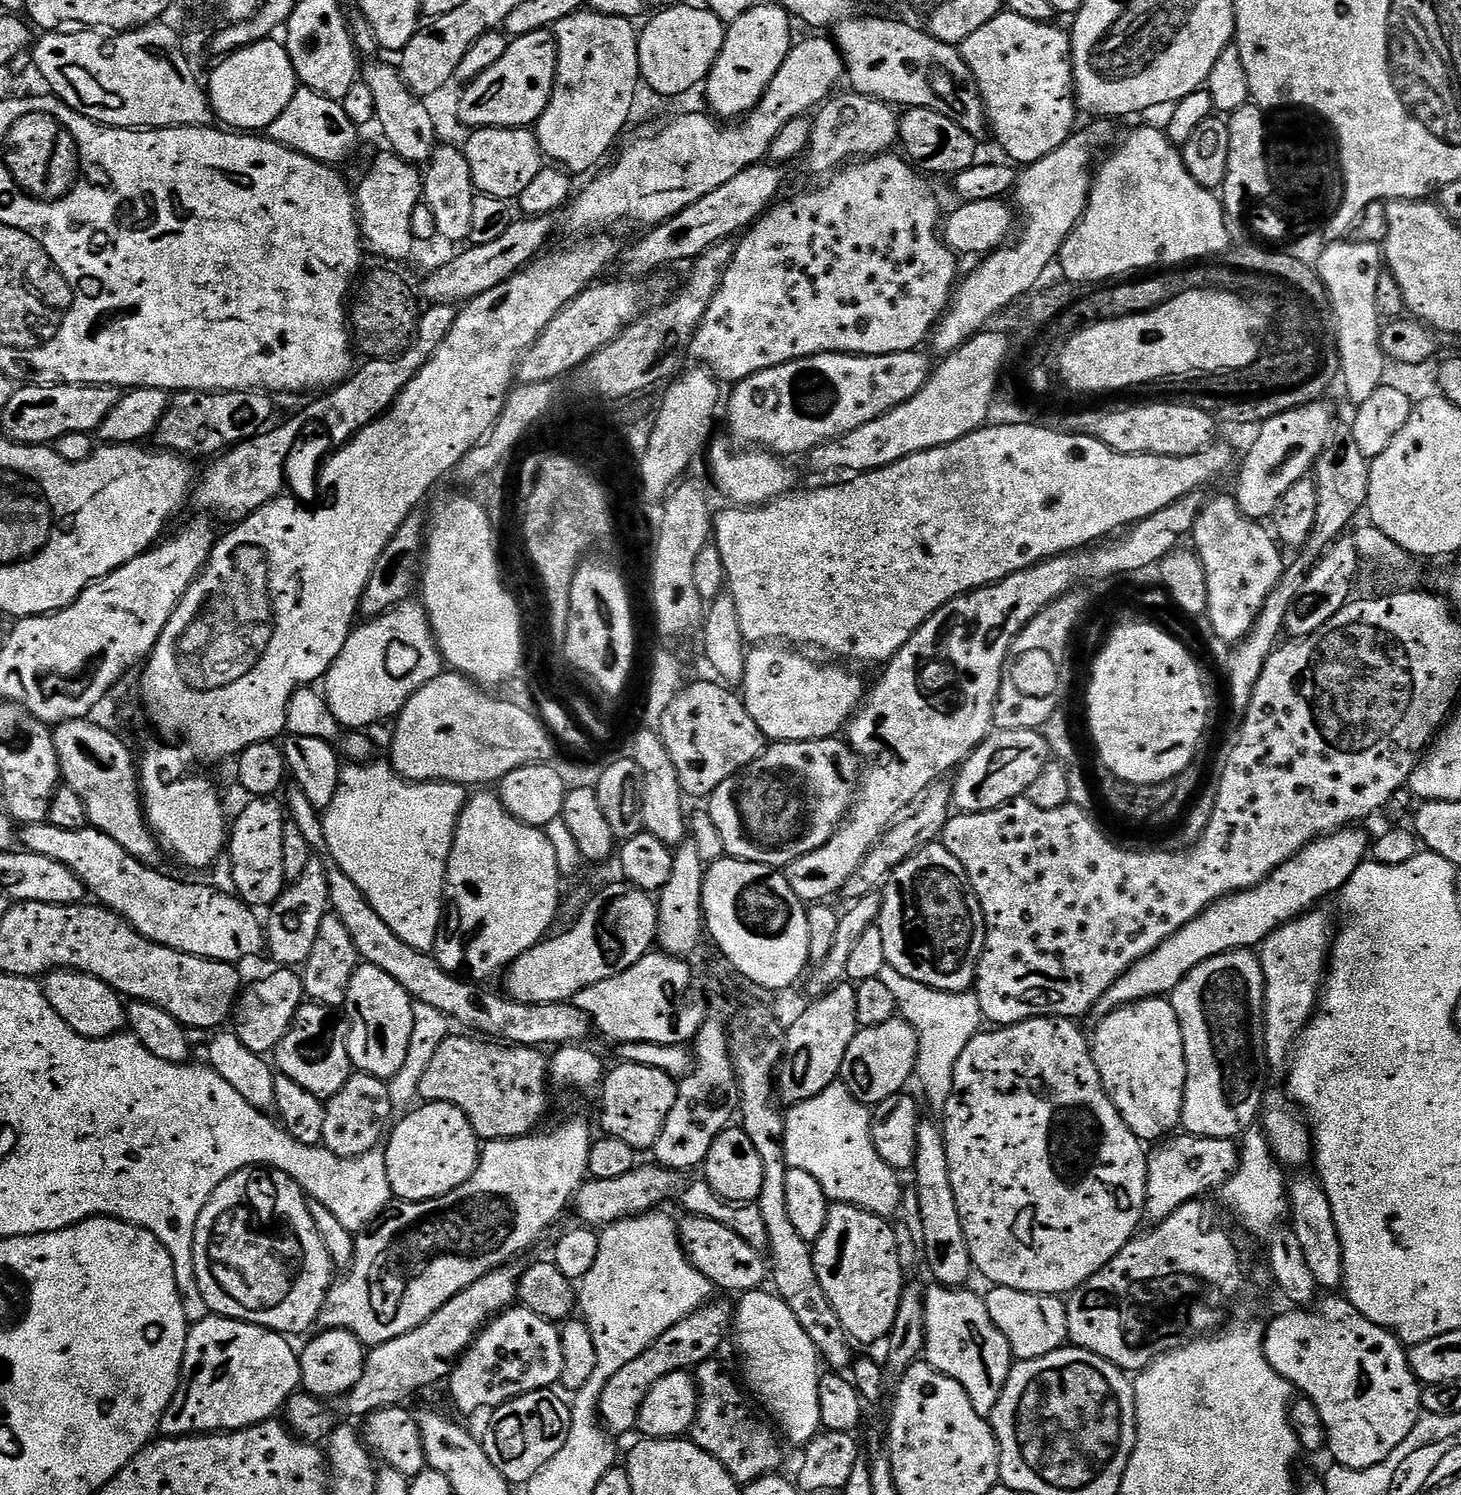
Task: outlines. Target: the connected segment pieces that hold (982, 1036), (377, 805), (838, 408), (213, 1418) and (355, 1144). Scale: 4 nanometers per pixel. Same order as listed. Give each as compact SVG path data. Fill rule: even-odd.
M1035 1016L1021 1024L982 1030L962 1050L958 1066L954 1066L954 1086L950 1098L942 1105L944 1120L942 1131L946 1146L946 1162L950 1170L950 1186L954 1190L954 1202L958 1206L958 1218L962 1222L964 1237L972 1255L977 1273L980 1272L992 1286L1022 1290L1034 1294L1063 1297L1084 1284L1098 1270L1107 1266L1116 1255L1137 1235L1140 1222L1145 1219L1148 1155L1145 1145L1126 1126L1118 1114L1114 1102L1106 1094L1094 1066L1090 1040L1075 1028L1071 1019L1063 1016Z
M348 762L340 769L334 802L323 809L326 843L341 870L354 882L386 925L414 951L431 953L446 916L444 875L456 837L456 823L470 792L463 784L413 782L396 773L391 763Z
M917 350L885 356L854 356L843 352L823 352L762 370L739 381L733 387L736 389L732 397L729 400L727 397L728 424L732 427L732 436L740 446L763 446L784 458L796 456L799 452L807 454L819 444L836 440L850 430L858 430L858 426L866 426L866 422L914 398L930 375L930 364L928 368L928 360L922 353Z
M210 1314L202 1322L191 1325L188 1330L188 1341L184 1351L184 1364L180 1368L180 1384L176 1388L174 1398L170 1406L164 1411L164 1417L160 1423L160 1432L168 1438L182 1436L194 1436L197 1434L219 1434L221 1432L237 1432L240 1428L249 1428L255 1424L262 1424L265 1420L273 1419L287 1404L293 1392L301 1387L300 1383L300 1357L297 1349L292 1349L289 1337L272 1332L269 1328L260 1328L256 1324L247 1324L241 1320L228 1320L224 1316Z
M354 1074L348 1079L346 1086L338 1090L338 1094L327 1097L322 1122L323 1147L342 1158L354 1158L377 1151L379 1144L376 1143L385 1139L386 1129L389 1127L388 1115L393 1115L393 1112L392 1096L388 1093L385 1081L376 1076Z

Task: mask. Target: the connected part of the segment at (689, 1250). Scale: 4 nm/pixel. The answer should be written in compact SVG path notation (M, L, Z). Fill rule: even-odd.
M685 1215L683 1219L678 1224L680 1247L687 1254L688 1261L711 1282L713 1289L743 1294L757 1291L763 1285L760 1283L769 1279L770 1268L765 1253L750 1246L746 1238L738 1238L734 1230L726 1230L722 1222L714 1222L710 1218Z

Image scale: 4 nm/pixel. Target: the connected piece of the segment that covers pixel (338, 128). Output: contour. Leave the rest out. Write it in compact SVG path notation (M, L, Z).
M300 86L275 122L266 129L269 140L295 152L306 154L323 164L340 166L356 148L358 125L350 122L343 103L331 100L314 90Z

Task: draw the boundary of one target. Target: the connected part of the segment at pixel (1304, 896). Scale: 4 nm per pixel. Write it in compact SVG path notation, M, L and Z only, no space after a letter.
M1356 826L1341 828L1328 836L1311 840L1294 858L1278 866L1261 884L1234 892L1211 904L1205 912L1186 922L1166 942L1162 942L1146 958L1134 962L1114 982L1106 994L1093 1006L1091 1015L1096 1018L1109 1016L1114 1010L1170 994L1202 962L1223 952L1252 950L1263 944L1265 938L1283 924L1315 909L1323 896L1339 893L1352 877L1359 864L1365 863L1370 848L1370 836Z

